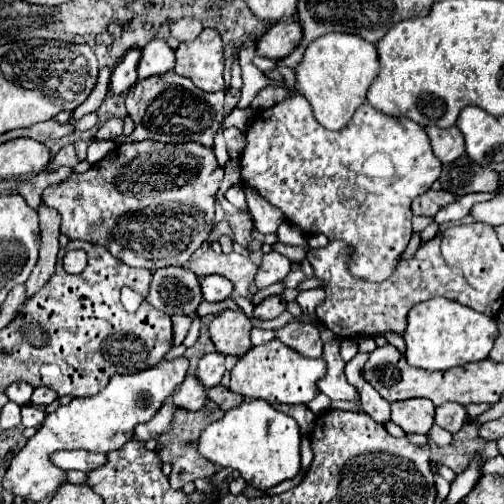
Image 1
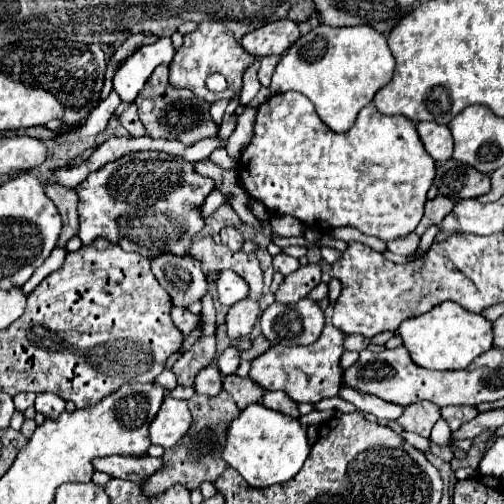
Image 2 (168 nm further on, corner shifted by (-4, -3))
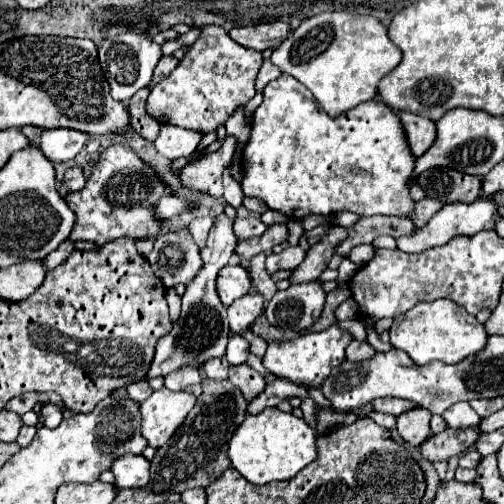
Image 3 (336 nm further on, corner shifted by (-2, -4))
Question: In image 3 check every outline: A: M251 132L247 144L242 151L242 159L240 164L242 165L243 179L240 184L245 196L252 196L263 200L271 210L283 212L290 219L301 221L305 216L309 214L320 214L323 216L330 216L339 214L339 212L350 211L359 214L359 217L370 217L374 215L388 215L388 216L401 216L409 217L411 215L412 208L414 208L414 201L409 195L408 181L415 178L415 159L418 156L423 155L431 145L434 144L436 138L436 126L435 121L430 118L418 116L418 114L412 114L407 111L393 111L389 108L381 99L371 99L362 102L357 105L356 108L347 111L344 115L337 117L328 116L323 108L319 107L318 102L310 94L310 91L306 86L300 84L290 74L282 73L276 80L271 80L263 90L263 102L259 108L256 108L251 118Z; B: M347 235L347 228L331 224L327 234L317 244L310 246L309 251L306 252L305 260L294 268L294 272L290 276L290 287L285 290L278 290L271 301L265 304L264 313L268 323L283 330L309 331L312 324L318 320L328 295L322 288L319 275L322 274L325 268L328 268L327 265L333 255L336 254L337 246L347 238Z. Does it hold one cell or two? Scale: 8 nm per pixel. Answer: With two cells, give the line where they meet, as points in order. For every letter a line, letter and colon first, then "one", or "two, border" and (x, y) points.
A: two, border (396, 111), (395, 113), (404, 132), (409, 151), (415, 158)
B: two, border (318, 281), (313, 279), (301, 283), (291, 283)

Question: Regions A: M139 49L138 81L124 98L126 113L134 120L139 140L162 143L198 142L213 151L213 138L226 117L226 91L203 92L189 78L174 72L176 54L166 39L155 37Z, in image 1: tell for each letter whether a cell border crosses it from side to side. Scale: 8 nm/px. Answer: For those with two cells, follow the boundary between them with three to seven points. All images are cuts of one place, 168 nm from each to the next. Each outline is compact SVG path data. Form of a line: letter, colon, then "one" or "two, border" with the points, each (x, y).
A: two, border (173, 70), (155, 74), (138, 79)

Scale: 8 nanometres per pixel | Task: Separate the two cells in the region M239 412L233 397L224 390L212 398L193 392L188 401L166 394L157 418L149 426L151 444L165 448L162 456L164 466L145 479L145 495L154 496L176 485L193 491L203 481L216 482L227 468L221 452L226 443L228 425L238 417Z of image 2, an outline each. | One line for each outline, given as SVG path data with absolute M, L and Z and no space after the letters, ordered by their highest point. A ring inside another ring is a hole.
M221 390L217 396L212 398L193 392L188 400L188 408L192 416L192 423L188 431L174 447L165 448L162 456L164 466L161 471L157 471L144 481L145 495L154 496L176 485L193 491L203 481L216 482L216 479L227 468L227 463L223 461L221 452L226 443L228 425L232 423L233 419L238 417L240 412L234 403L233 397L224 390Z
M166 394L157 418L149 426L151 444L163 448L174 447L192 423L188 401Z

